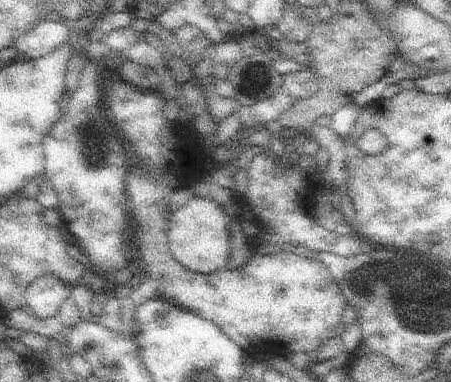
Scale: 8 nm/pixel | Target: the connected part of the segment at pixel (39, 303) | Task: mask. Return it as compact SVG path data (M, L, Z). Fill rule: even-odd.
M54 273L42 275L28 286L26 304L40 319L57 318L60 306L71 296L72 290Z

